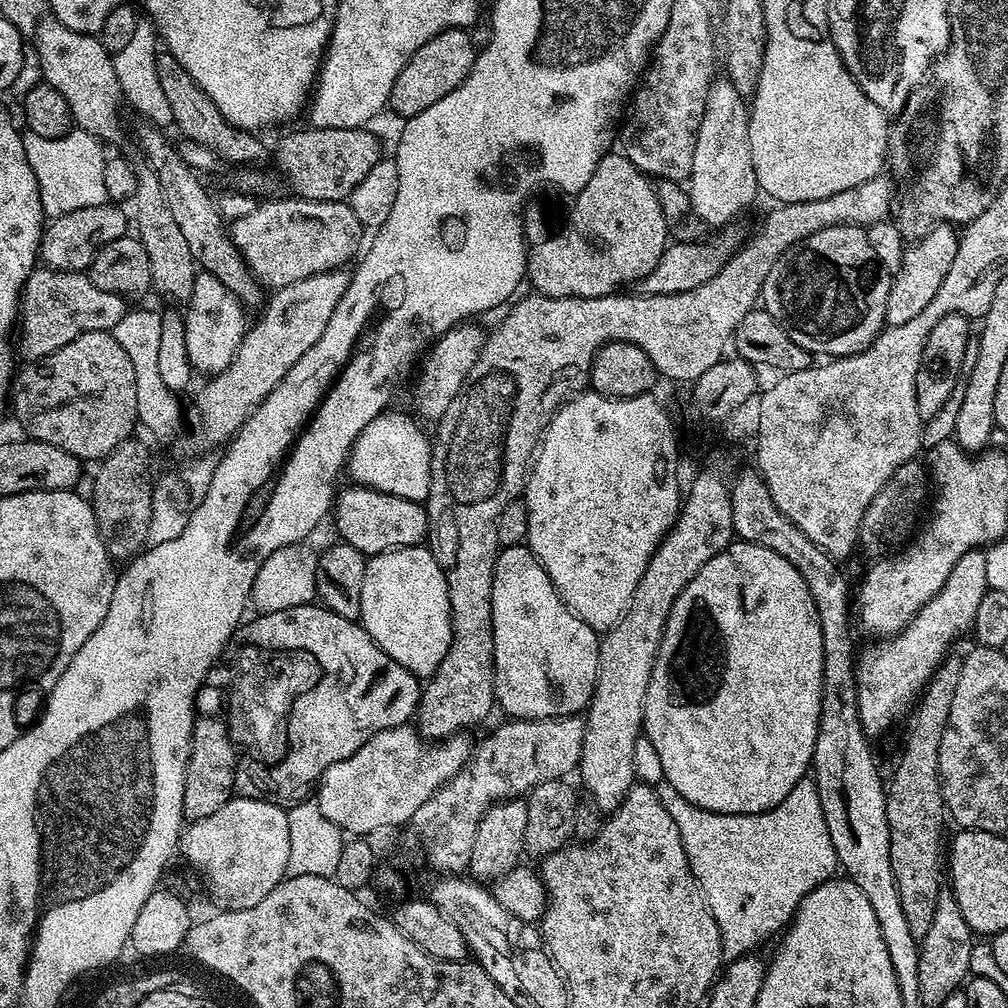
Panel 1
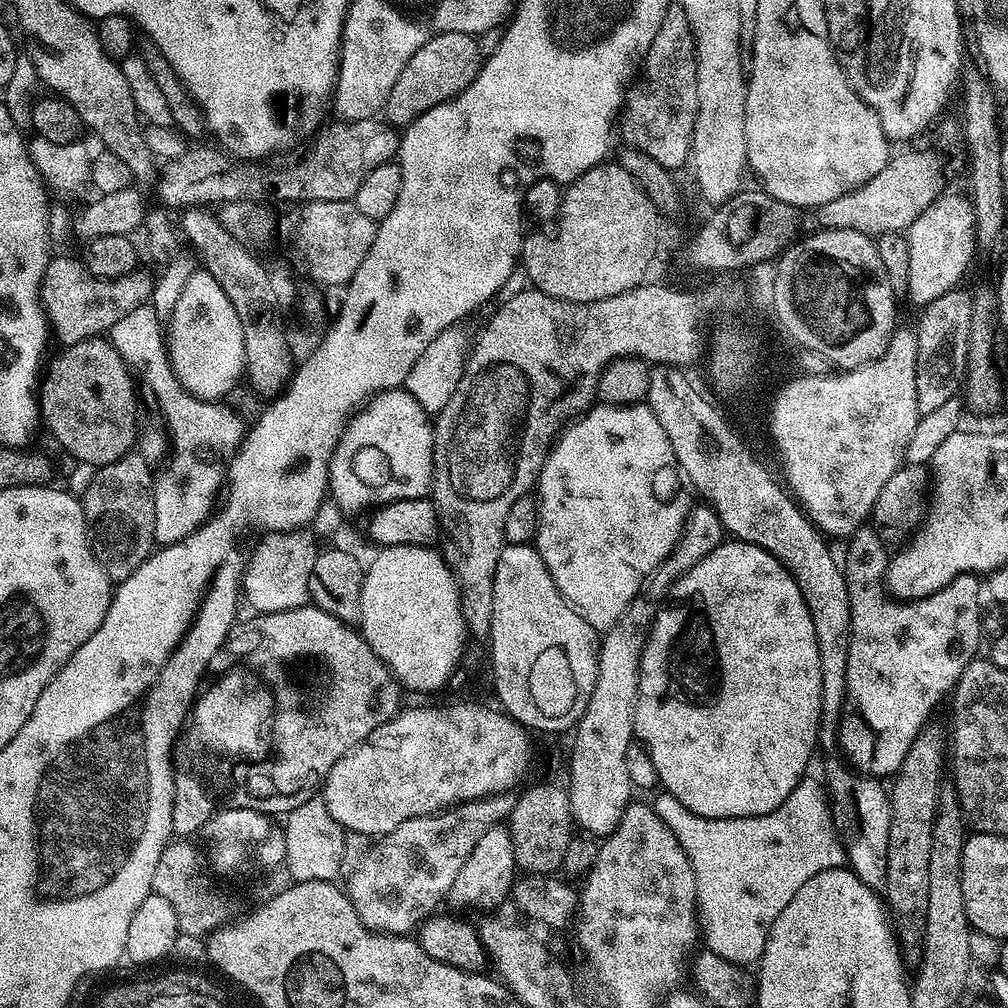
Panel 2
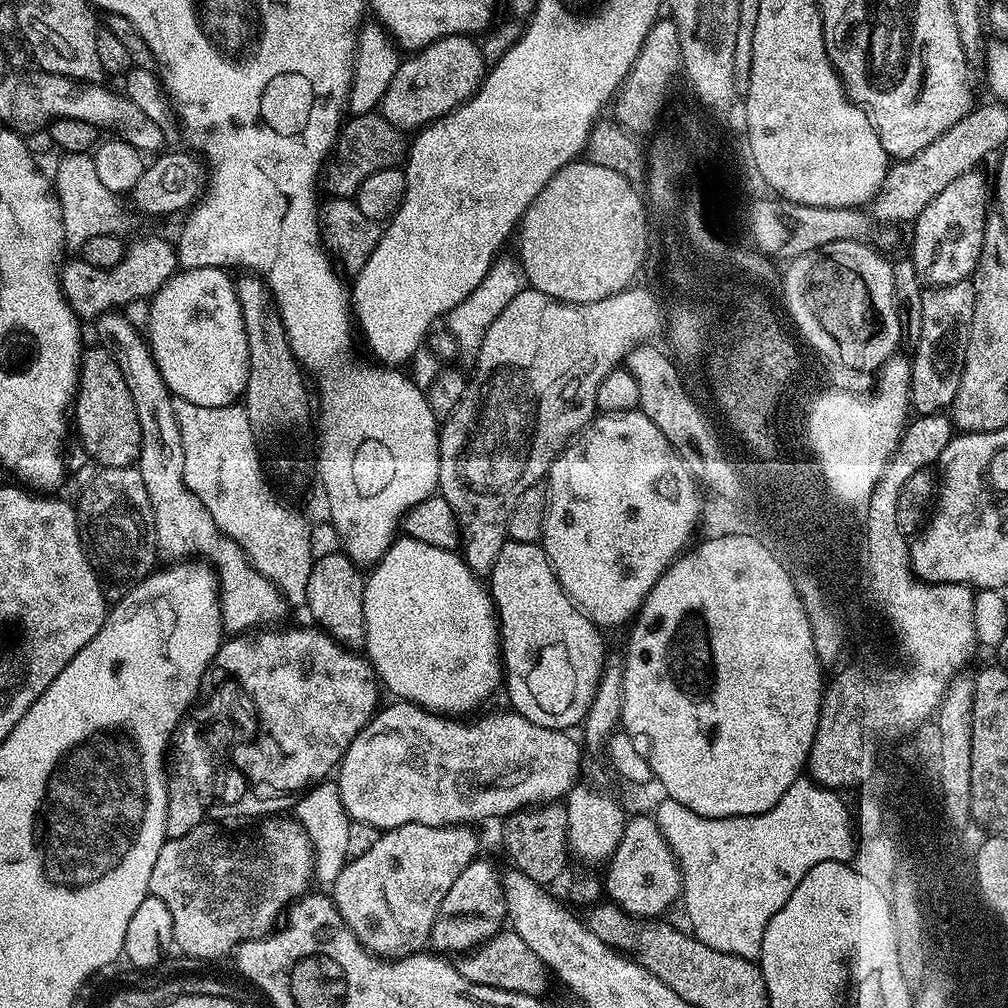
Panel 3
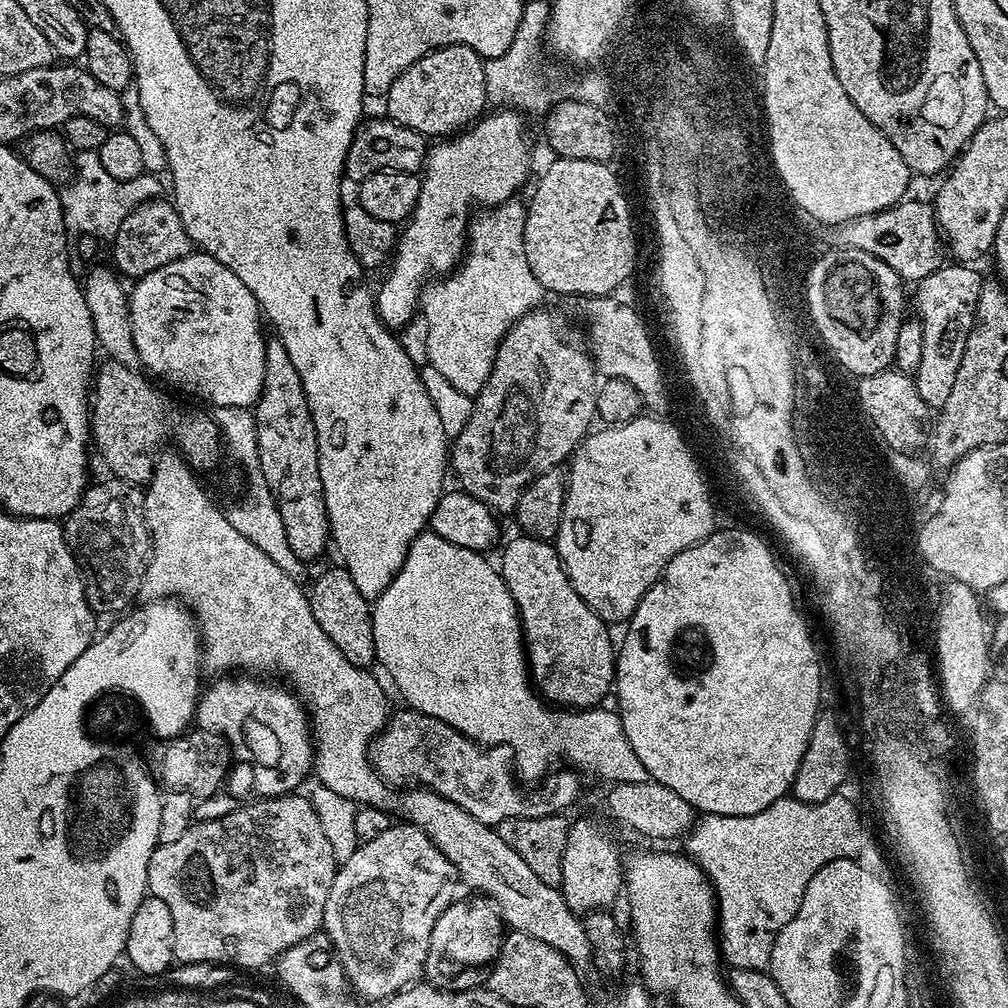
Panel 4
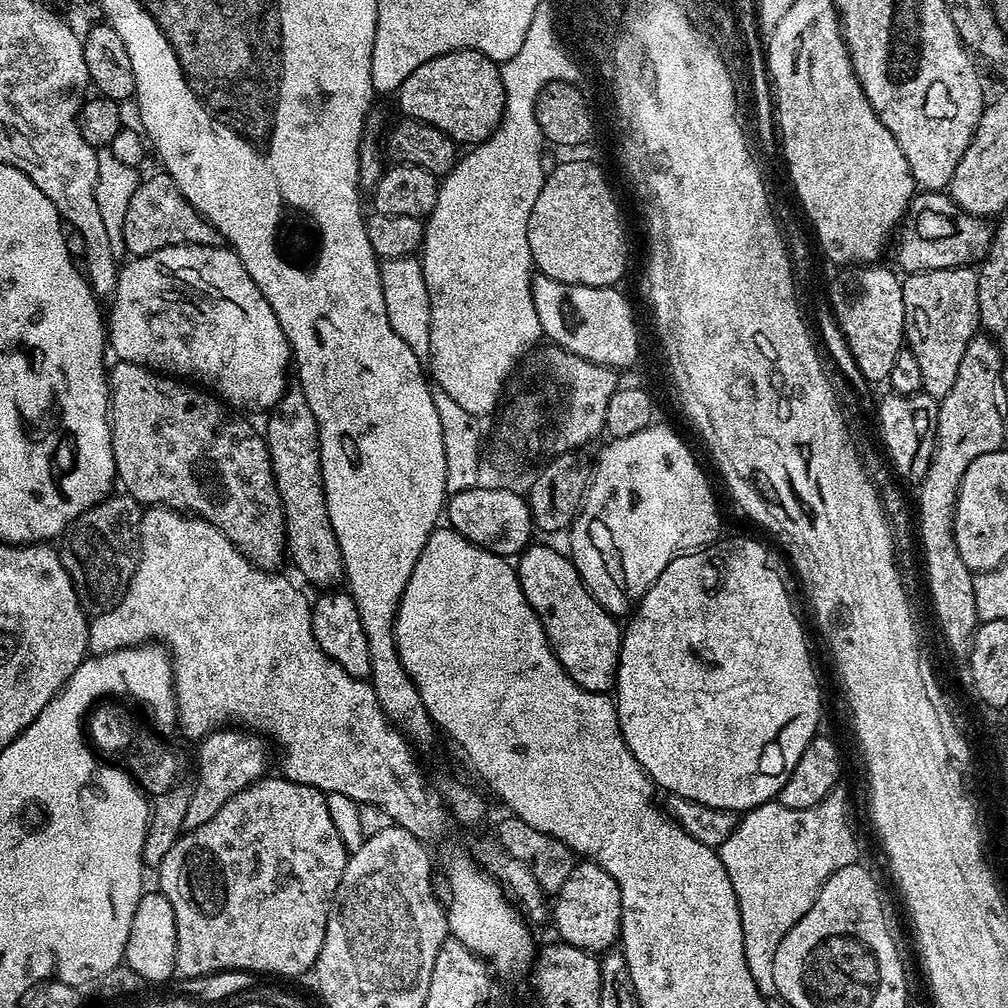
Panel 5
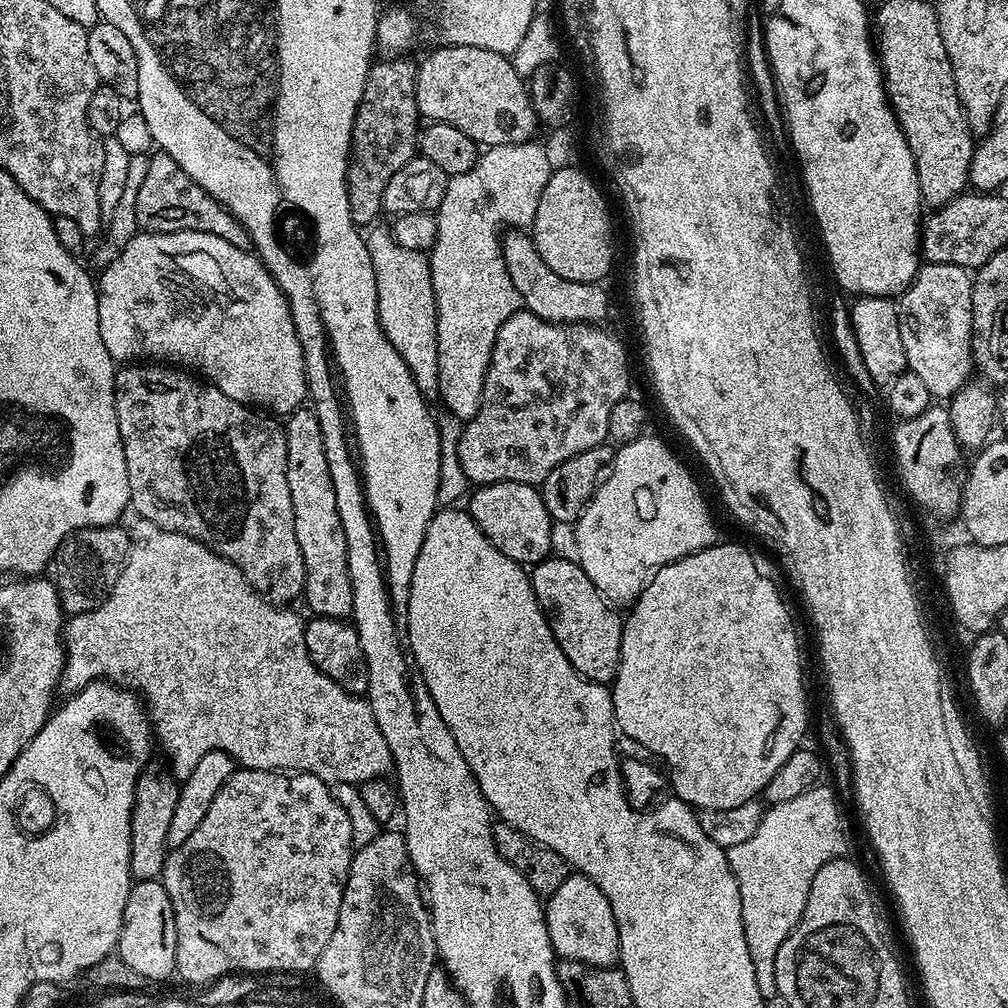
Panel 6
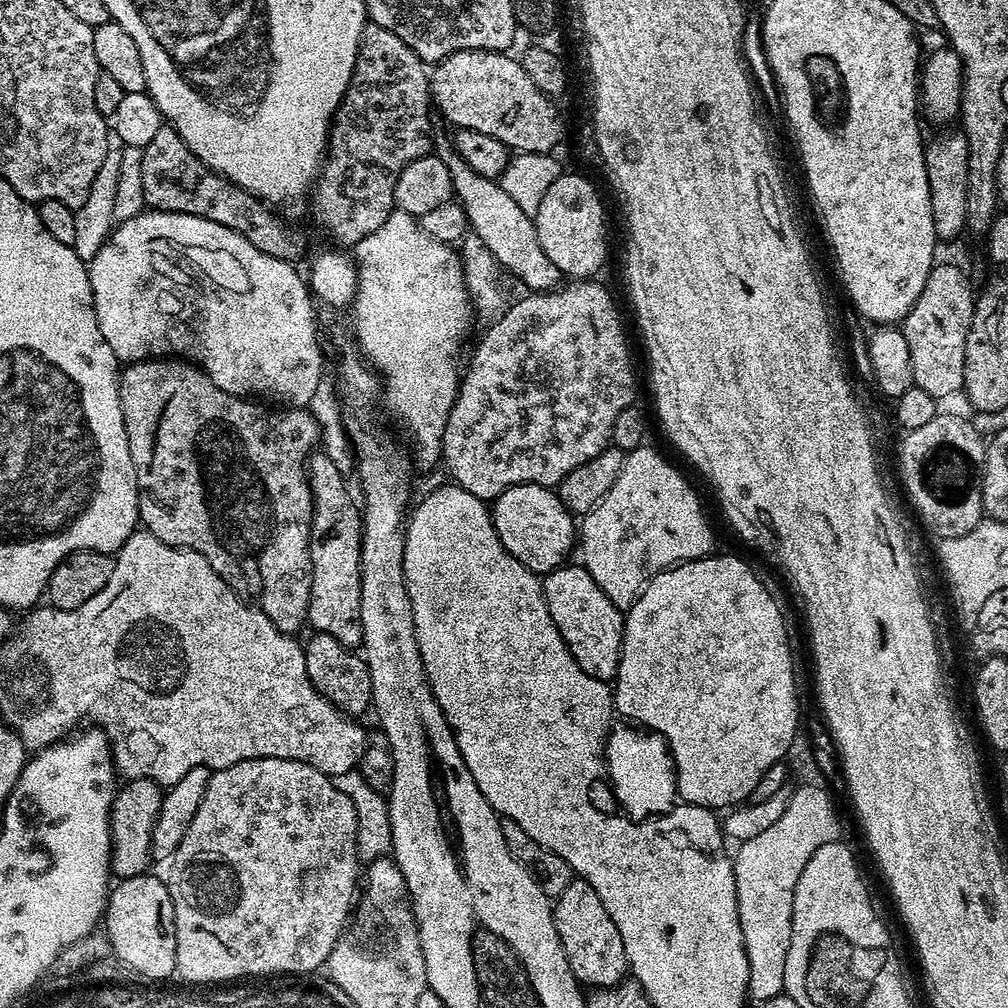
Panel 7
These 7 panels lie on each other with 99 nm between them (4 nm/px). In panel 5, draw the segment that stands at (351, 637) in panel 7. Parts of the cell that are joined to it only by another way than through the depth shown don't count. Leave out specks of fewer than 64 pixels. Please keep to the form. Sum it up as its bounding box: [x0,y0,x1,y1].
[268,386,345,590]

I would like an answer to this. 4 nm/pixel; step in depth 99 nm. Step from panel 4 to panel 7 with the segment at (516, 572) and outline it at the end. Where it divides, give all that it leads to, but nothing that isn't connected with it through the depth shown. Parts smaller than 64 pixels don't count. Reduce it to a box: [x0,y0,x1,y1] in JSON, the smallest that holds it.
[543,562,625,681]

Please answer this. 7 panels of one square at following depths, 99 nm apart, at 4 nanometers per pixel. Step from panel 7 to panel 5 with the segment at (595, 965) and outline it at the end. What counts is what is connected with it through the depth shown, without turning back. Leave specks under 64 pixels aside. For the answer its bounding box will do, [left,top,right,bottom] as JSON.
[550,862,620,954]

